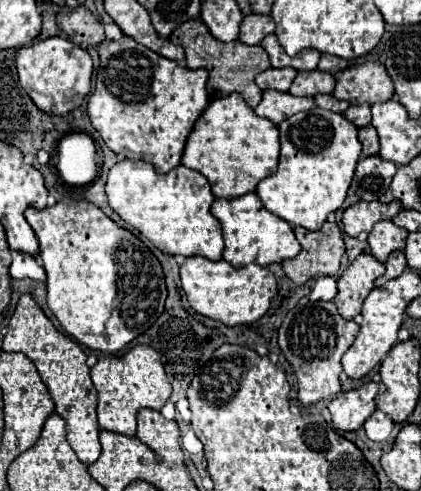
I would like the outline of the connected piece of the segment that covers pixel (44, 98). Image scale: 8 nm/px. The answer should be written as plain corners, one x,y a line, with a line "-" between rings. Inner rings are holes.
48,37
16,51
16,69
22,89
32,101
50,115
68,113
84,101
92,87
92,57
80,45
64,37

